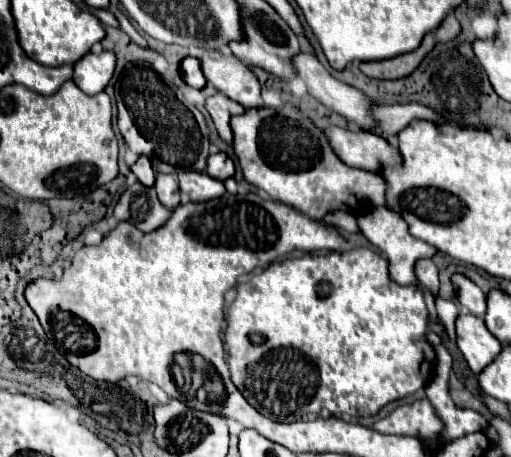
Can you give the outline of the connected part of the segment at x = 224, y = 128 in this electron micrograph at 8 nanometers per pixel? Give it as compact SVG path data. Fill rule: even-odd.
M216 93L212 97L206 99L206 109L216 125L216 131L218 135L226 141L226 143L232 143L232 131L230 131L230 117L232 115L240 115L244 113L244 109L240 105L236 105L234 101L226 99L226 95L222 93Z

